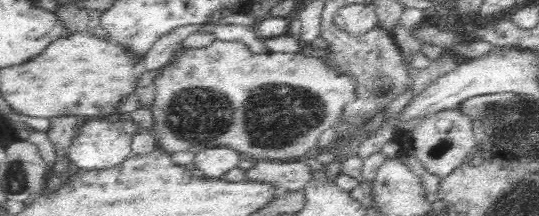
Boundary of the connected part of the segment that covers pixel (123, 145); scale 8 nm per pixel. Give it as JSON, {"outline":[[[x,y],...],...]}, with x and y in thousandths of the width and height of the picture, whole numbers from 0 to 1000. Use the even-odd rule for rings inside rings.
{"outline":[[[208,546],[167,551],[145,579],[126,731],[147,792],[202,782],[236,736],[243,676],[245,630]]]}

